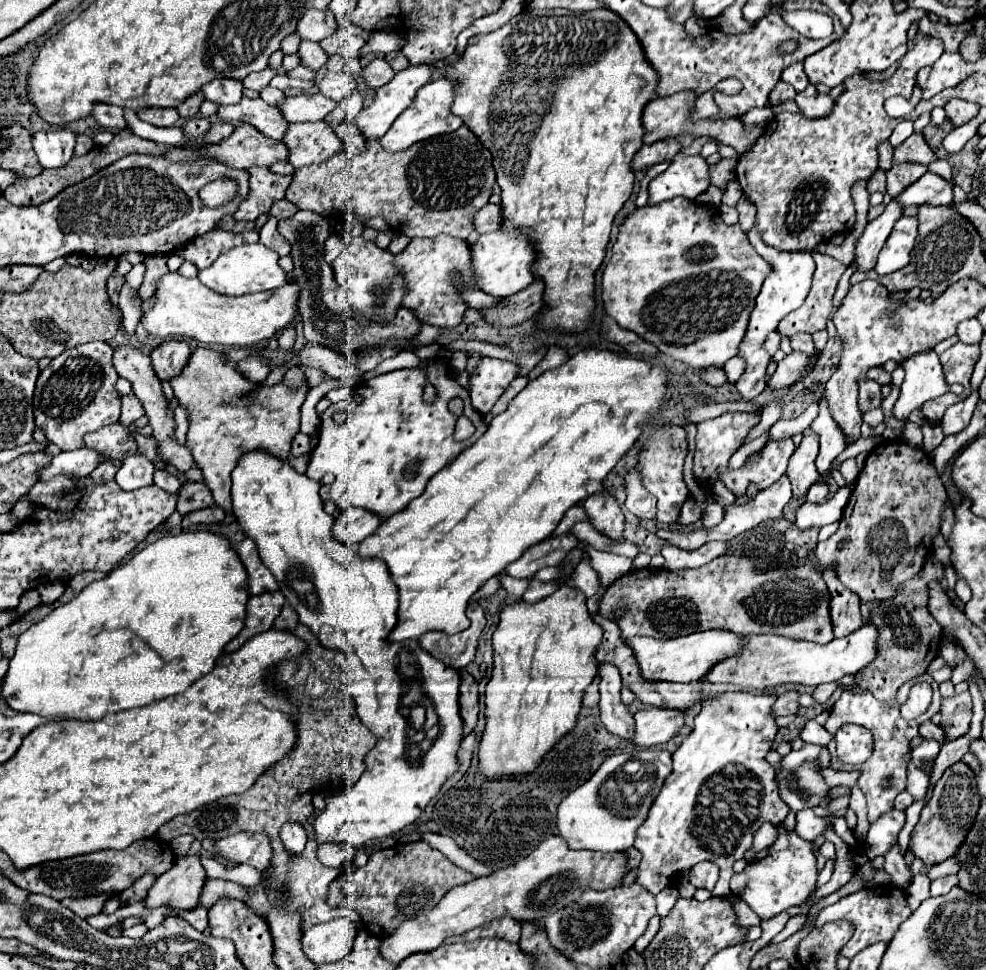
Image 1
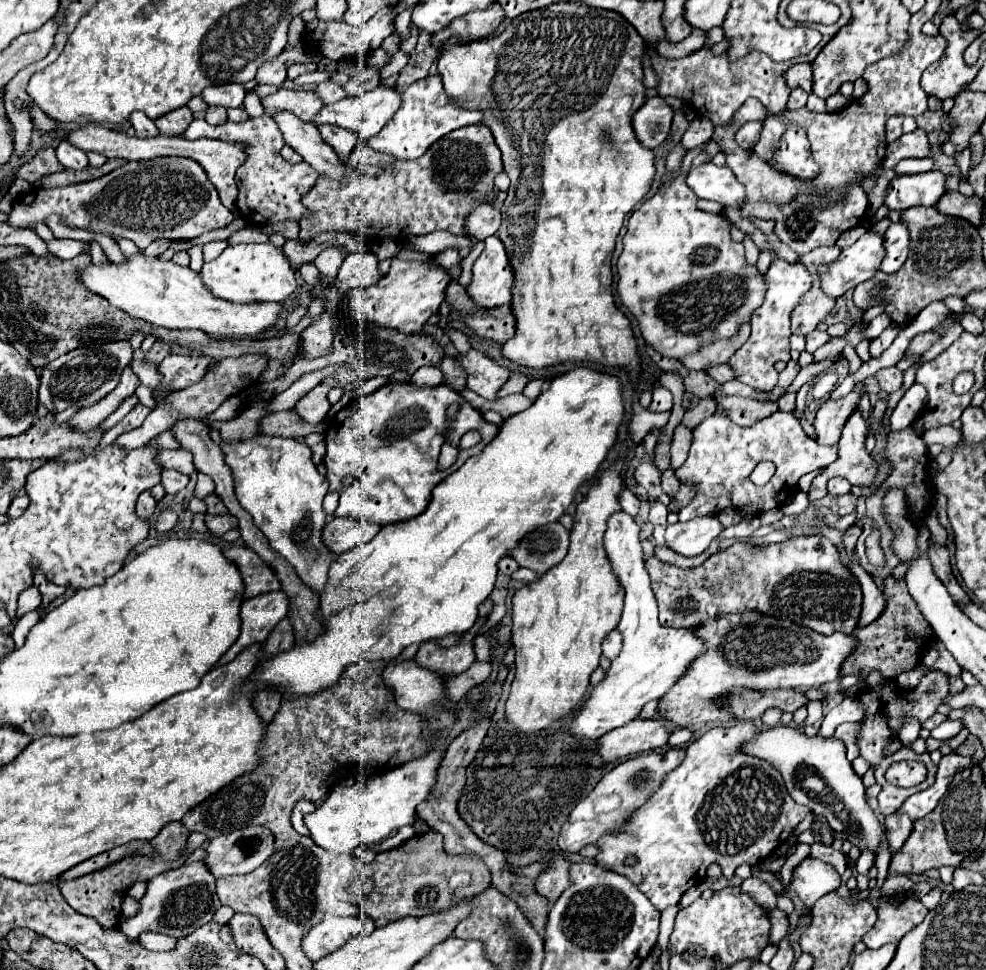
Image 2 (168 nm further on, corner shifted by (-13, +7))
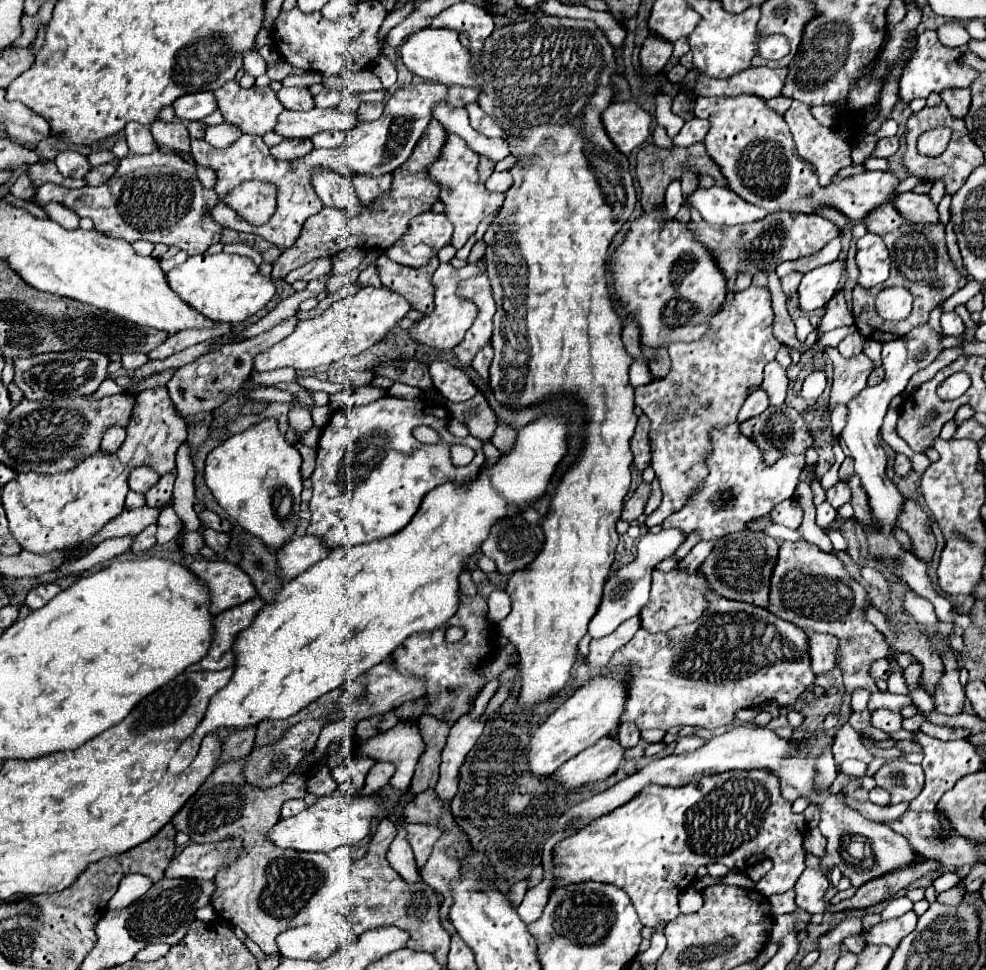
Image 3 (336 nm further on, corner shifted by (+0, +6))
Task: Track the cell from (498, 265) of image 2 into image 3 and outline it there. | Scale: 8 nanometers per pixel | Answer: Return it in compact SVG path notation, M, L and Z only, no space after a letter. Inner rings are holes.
M440 263L440 267L436 269L434 277L432 277L432 285L434 285L434 311L430 315L424 315L420 321L416 321L408 333L416 343L428 345L428 347L436 347L436 349L452 349L454 345L458 345L464 337L464 333L472 327L474 317L478 315L478 309L474 309L474 305L470 305L470 301L462 301L460 297L456 297L456 285L466 279L472 277L474 273L478 273L478 269L484 269L482 263L472 263L466 265L462 269L452 267L450 263Z

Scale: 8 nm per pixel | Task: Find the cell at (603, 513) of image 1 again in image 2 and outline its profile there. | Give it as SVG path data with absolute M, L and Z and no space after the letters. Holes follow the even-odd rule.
M619 510L607 520L605 532L605 552L611 562L611 568L625 590L625 606L619 622L619 632L623 634L623 650L617 660L611 662L611 668L605 674L605 680L593 688L591 696L583 708L575 714L571 732L579 738L597 740L605 732L627 724L633 720L645 702L659 700L667 690L675 686L679 676L707 652L707 644L695 630L689 628L665 628L657 620L657 600L651 590L651 580L643 566L643 552L639 540L639 526L633 516Z

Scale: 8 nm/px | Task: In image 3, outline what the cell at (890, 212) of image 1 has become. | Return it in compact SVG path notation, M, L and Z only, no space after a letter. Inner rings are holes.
M832 261L828 265L812 269L802 277L802 283L798 287L798 307L804 313L824 307L834 297L844 265L846 261Z

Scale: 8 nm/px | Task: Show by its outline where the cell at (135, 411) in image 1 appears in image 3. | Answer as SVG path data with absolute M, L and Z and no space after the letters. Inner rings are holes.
M108 429L106 437L102 439L102 451L116 453L124 443L124 439L126 439L126 429Z

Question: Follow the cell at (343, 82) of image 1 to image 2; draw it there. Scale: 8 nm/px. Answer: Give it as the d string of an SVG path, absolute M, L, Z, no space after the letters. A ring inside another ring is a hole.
M327 80L327 82L319 84L315 92L321 96L321 100L323 100L325 104L333 104L333 102L337 102L337 100L341 100L341 98L347 98L345 88L343 88L341 84L335 84L333 80Z

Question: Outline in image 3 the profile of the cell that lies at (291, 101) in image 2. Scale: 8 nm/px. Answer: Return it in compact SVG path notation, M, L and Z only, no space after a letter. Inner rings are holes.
M236 79L224 83L214 91L218 109L226 123L236 125L242 133L264 135L278 123L278 113L282 113L282 103L270 87L250 87L242 89Z

